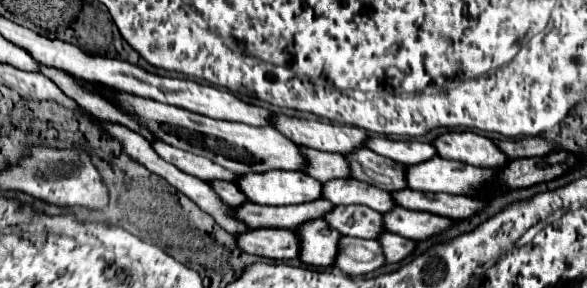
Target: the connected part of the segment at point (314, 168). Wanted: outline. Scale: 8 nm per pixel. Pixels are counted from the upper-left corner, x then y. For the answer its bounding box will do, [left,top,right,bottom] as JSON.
[304,148,350,182]

